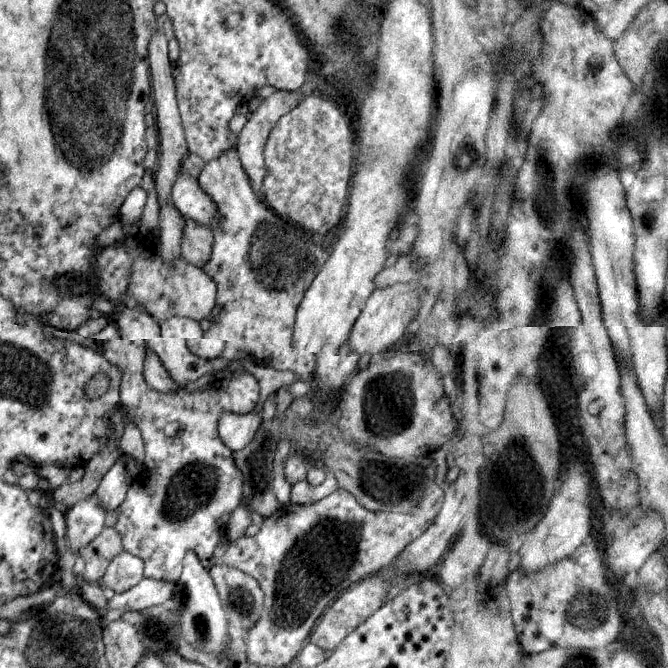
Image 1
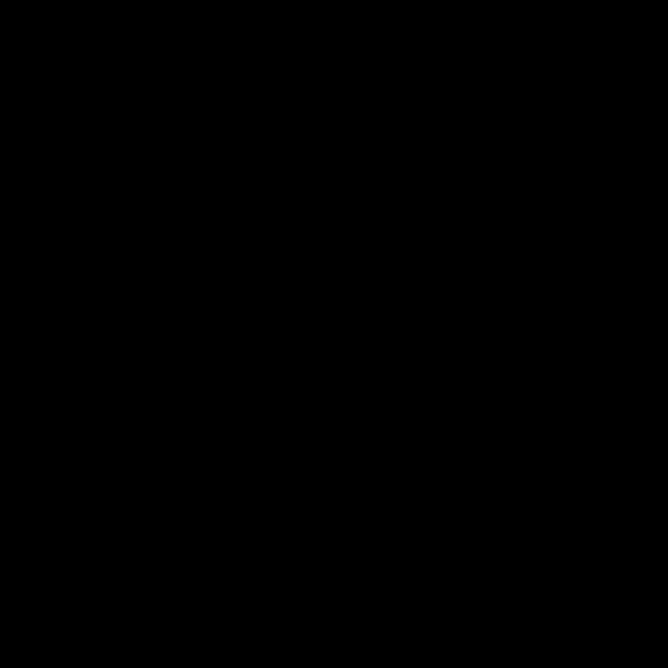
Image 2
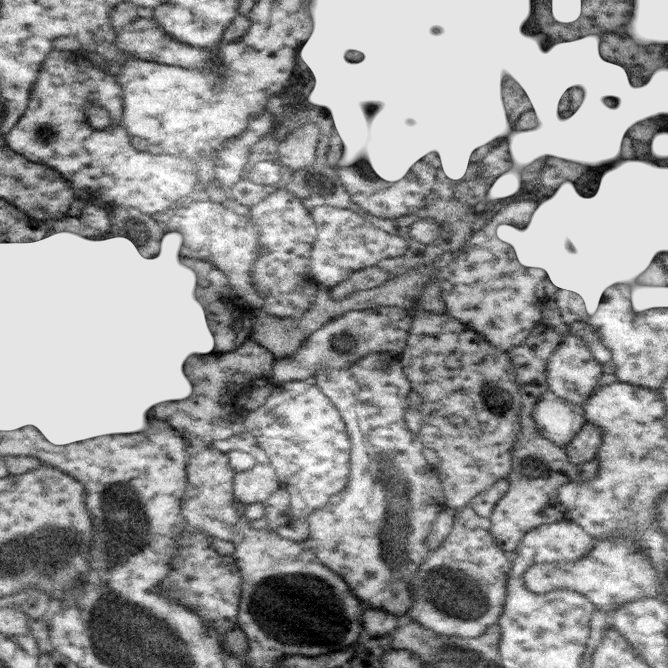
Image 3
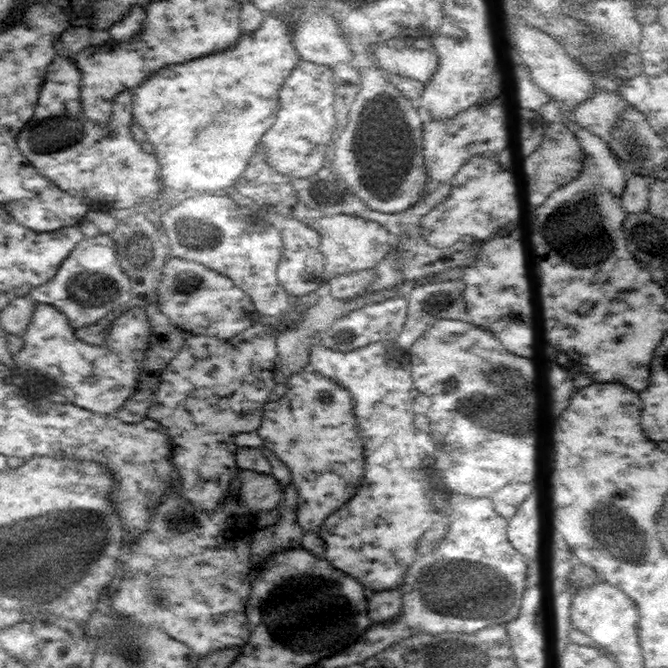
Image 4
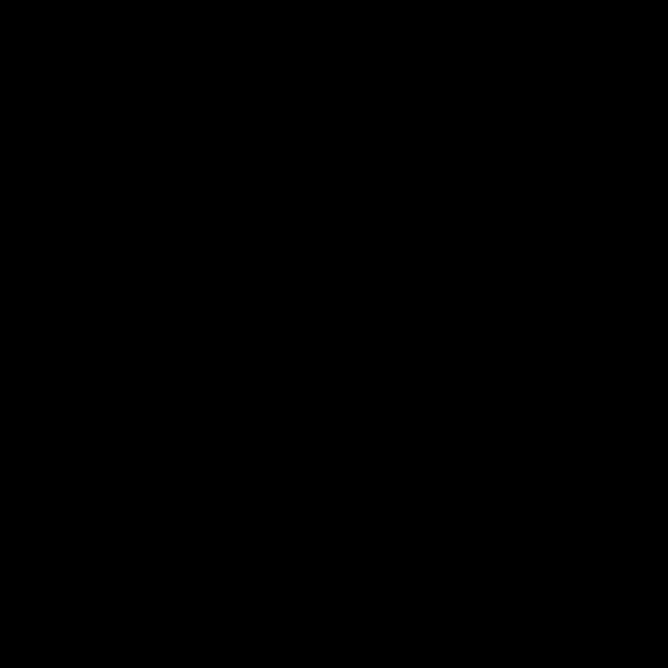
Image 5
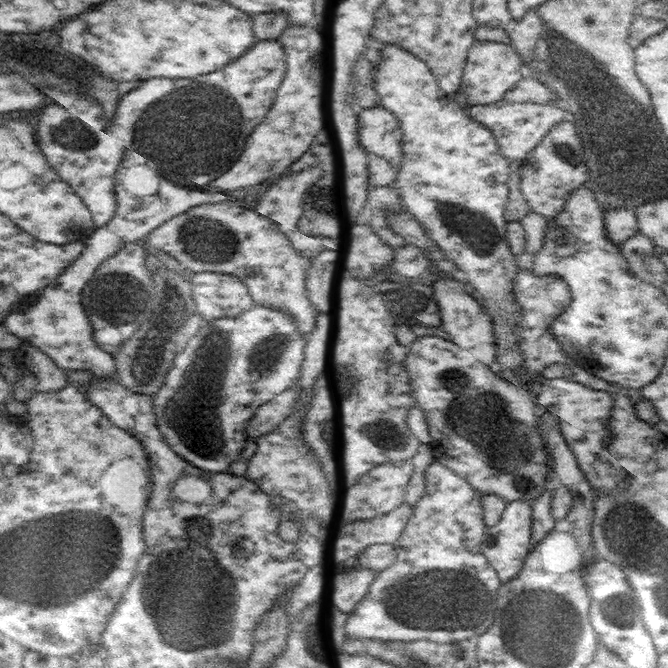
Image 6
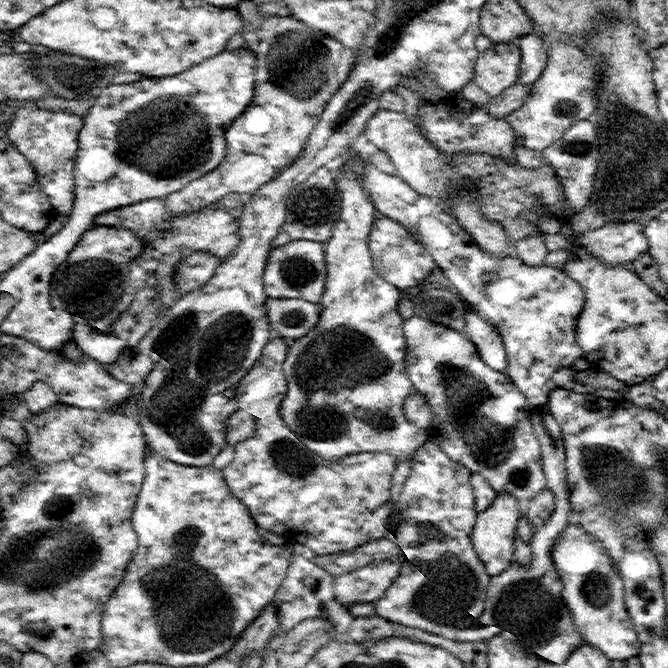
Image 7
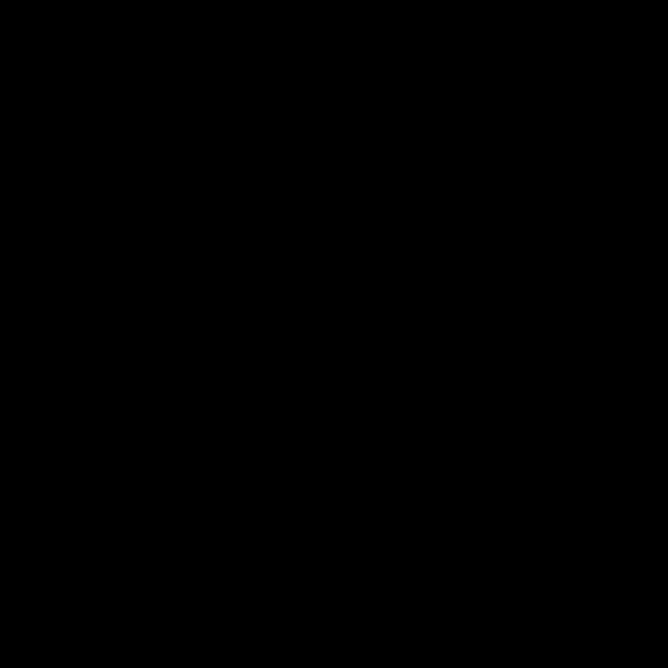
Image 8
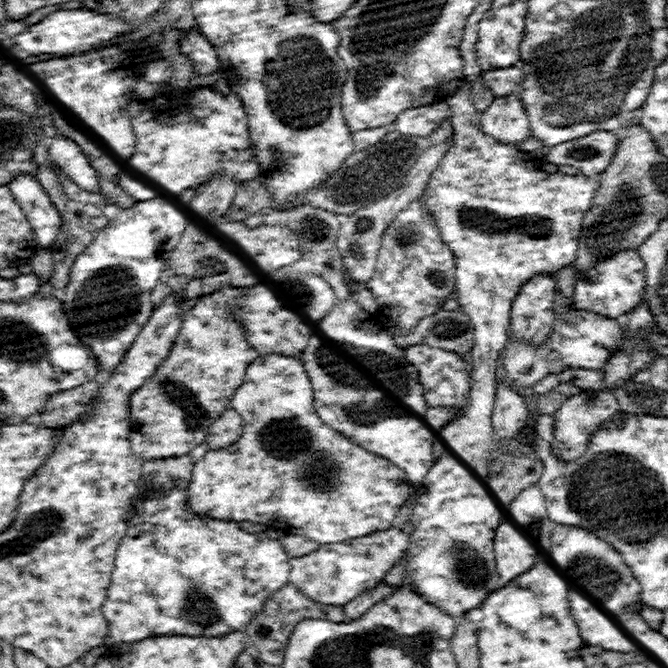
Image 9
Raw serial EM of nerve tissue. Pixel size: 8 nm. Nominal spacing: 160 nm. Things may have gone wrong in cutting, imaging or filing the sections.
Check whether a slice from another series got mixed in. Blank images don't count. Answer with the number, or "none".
1

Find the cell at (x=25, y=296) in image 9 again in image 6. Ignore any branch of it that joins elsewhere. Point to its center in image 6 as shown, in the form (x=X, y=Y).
(x=175, y=134)

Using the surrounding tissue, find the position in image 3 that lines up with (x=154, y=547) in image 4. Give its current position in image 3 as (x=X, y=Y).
(x=147, y=548)

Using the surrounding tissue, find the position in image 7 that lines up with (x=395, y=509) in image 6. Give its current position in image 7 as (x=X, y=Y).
(x=388, y=494)

